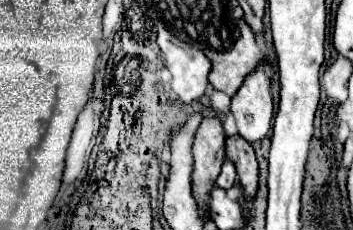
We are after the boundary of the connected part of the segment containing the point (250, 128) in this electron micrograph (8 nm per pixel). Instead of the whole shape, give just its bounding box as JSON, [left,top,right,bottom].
[232,69,272,143]

